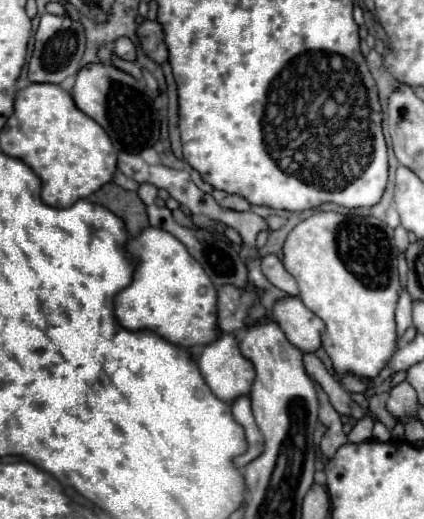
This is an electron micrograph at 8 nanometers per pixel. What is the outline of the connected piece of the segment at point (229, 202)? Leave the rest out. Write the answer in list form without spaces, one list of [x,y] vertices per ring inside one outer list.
[[[213,191],[213,199],[217,199],[217,203],[225,209],[233,209],[233,211],[249,211],[251,205],[239,197],[239,195],[231,195],[231,193],[225,193],[225,191]]]

